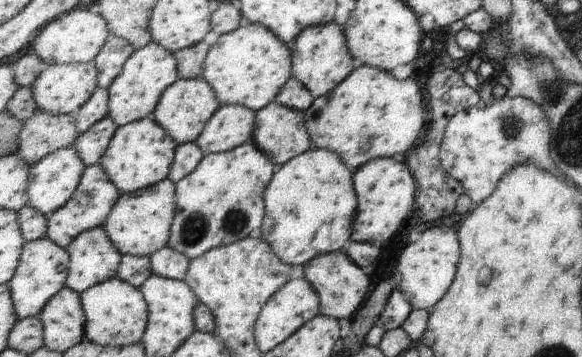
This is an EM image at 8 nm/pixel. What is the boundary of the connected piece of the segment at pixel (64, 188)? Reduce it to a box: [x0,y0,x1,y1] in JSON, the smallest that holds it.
[28,147,85,217]

